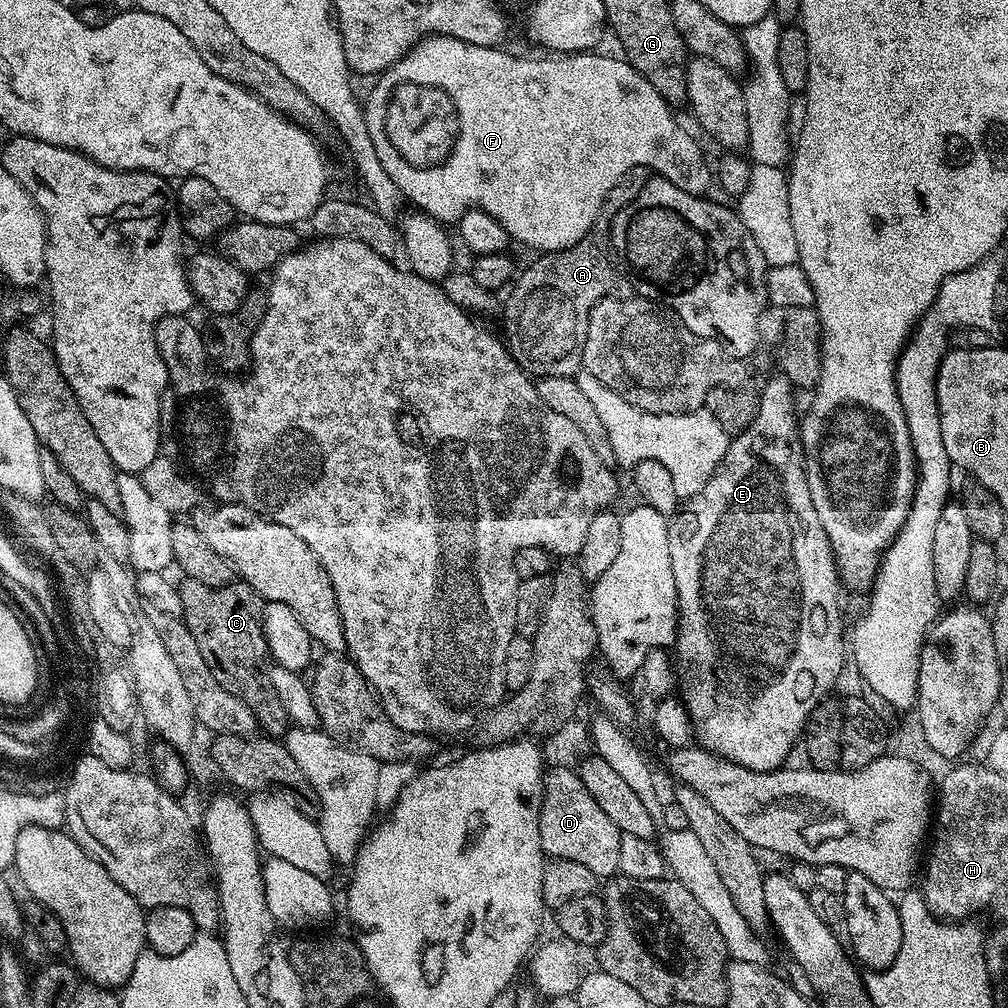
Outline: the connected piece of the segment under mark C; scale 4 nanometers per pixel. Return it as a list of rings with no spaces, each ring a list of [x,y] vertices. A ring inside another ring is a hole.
[[[187,578],[181,581],[178,587],[184,611],[183,622],[190,630],[194,642],[198,642],[198,650],[202,658],[206,658],[206,666],[210,666],[214,678],[218,678],[218,682],[222,682],[222,686],[226,686],[226,690],[230,690],[234,698],[250,706],[250,714],[254,714],[259,731],[265,737],[283,737],[290,727],[290,721],[286,710],[282,710],[282,702],[278,699],[278,694],[274,694],[274,686],[270,684],[269,665],[264,664],[264,660],[269,659],[268,643],[264,637],[265,601],[249,584],[243,582],[233,582],[221,588],[215,588],[214,586],[202,586],[202,582],[194,582]]]

